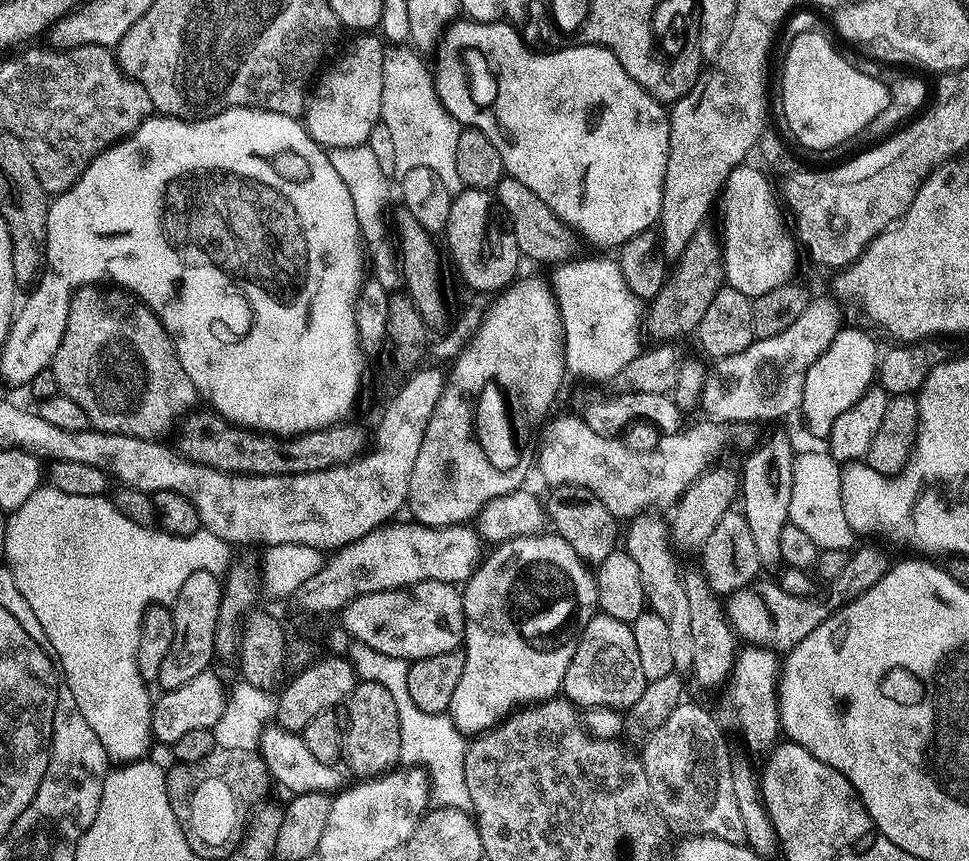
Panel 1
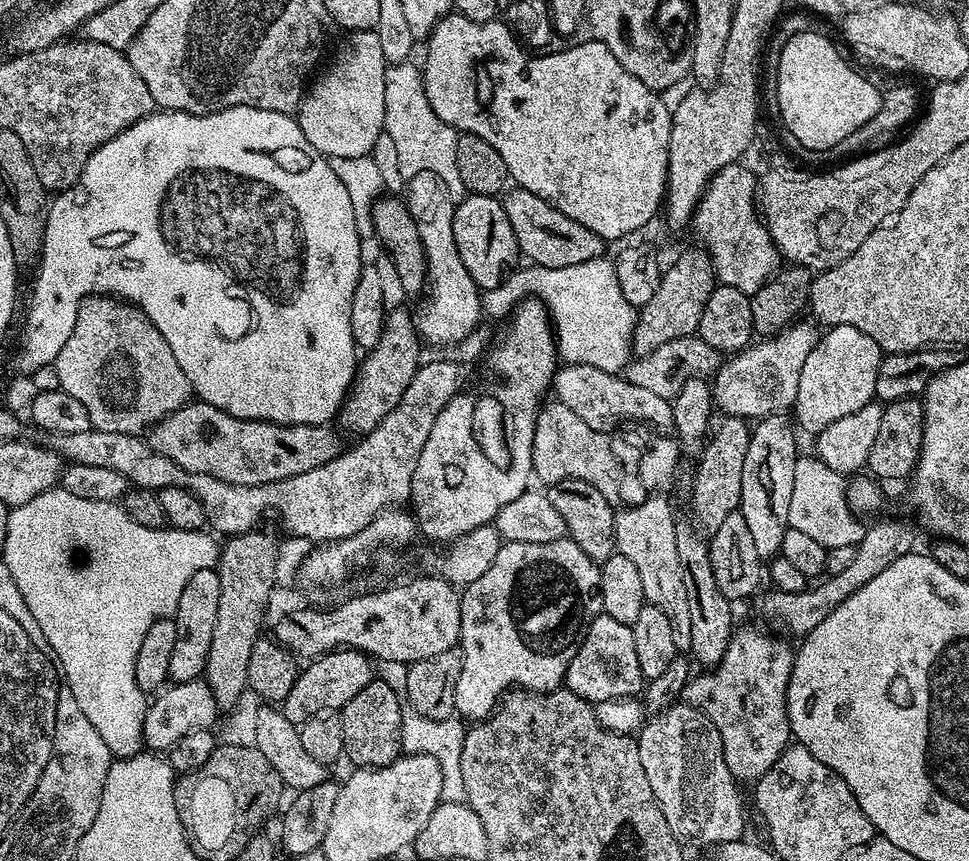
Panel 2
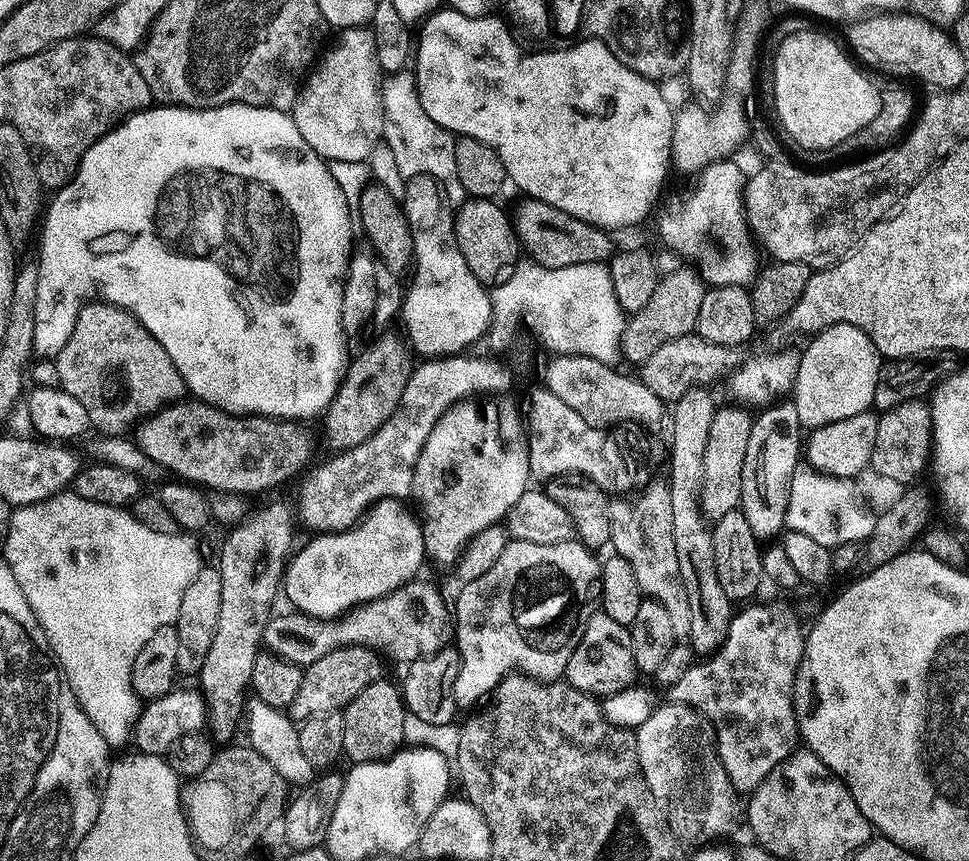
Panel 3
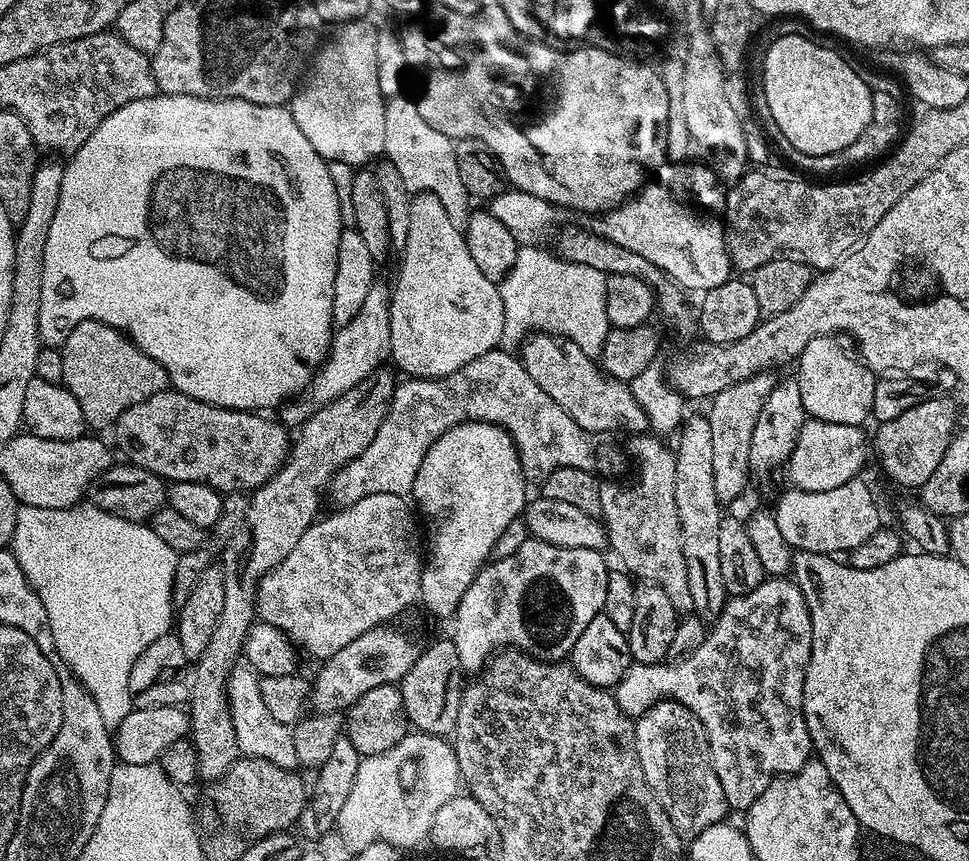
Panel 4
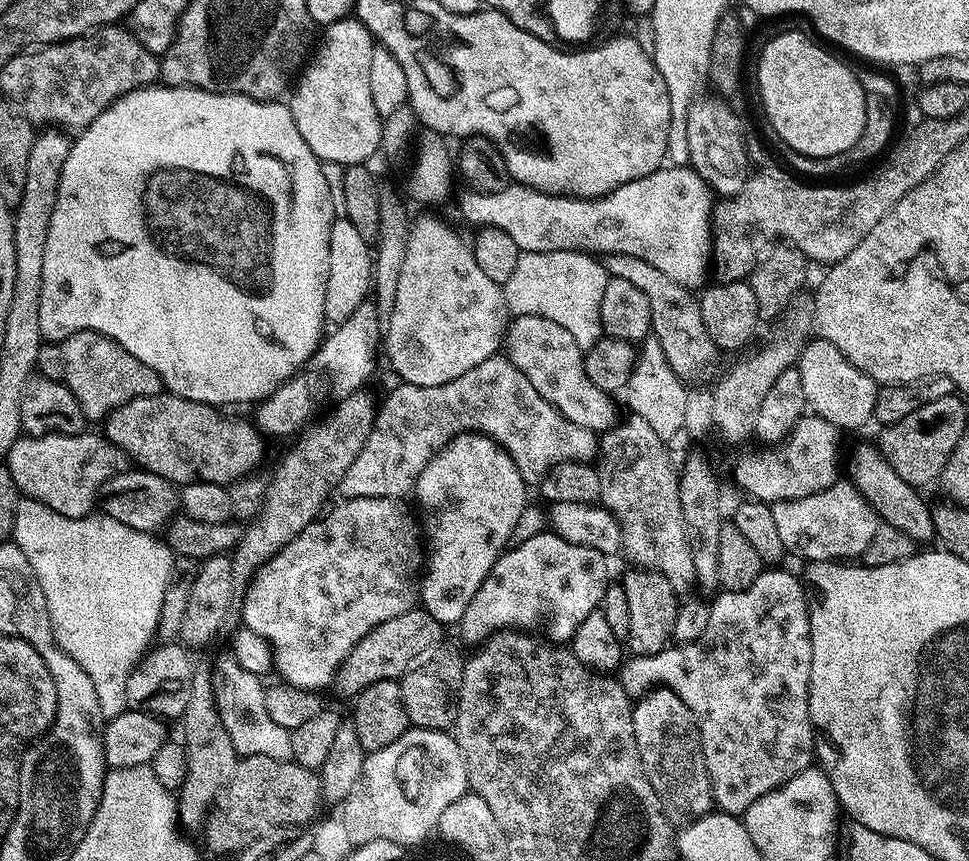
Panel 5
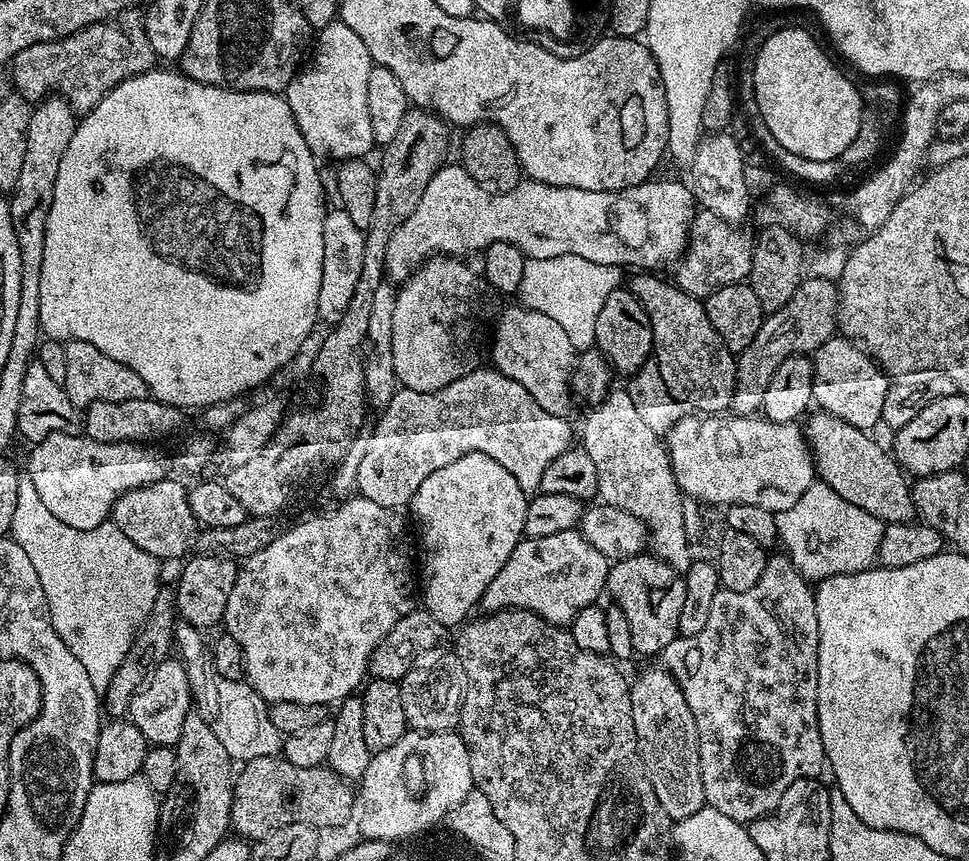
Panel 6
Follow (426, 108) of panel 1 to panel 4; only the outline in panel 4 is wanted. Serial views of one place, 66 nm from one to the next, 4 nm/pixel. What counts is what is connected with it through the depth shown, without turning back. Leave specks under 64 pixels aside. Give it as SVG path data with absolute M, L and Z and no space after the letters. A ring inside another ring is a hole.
M401 94L391 97L384 105L386 114L386 142L384 156L394 164L409 193L429 192L442 202L450 222L460 229L468 225L470 215L470 197L466 186L462 186L462 177L458 174L458 158L456 145L446 134L438 134L422 114L418 114L418 106L410 95Z

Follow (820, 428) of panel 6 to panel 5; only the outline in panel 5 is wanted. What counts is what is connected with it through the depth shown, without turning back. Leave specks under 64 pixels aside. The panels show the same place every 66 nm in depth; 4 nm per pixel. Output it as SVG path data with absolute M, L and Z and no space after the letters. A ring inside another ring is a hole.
M860 444L852 452L852 461L848 464L847 479L860 491L862 498L876 512L877 517L883 523L902 530L902 534L910 534L910 538L917 545L928 546L936 540L934 530L934 518L930 504L920 497L921 493L910 482L905 482L894 471L894 466L886 462L886 458L880 453L879 447L868 444Z

